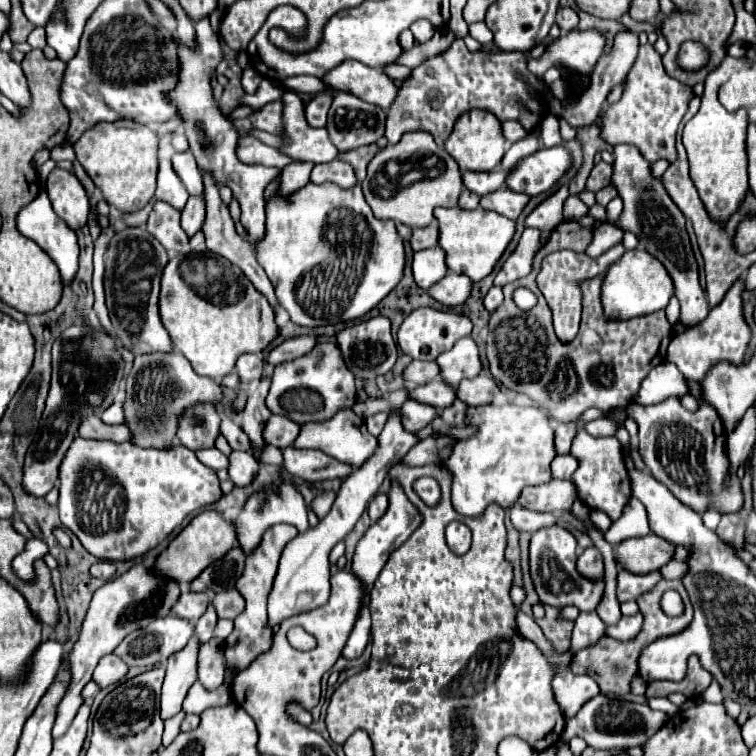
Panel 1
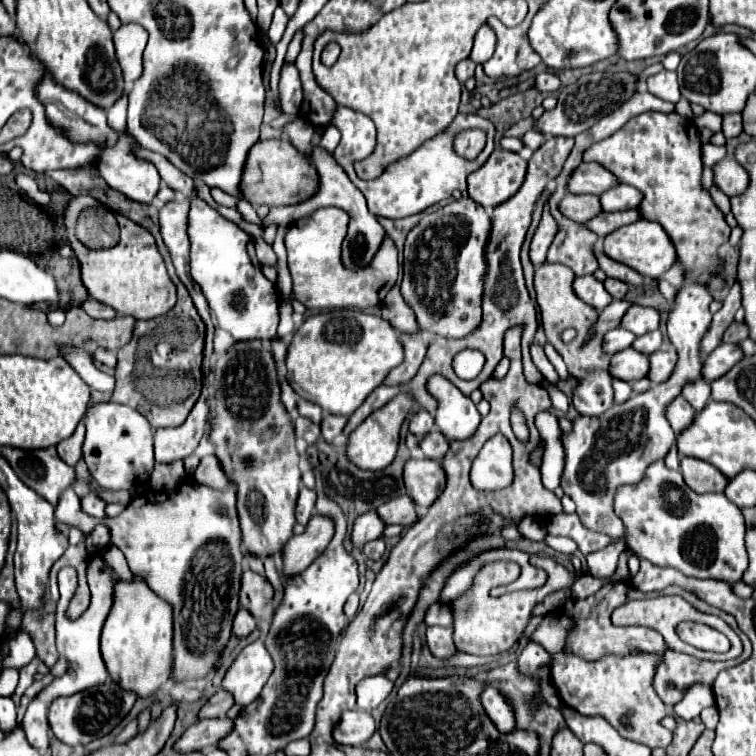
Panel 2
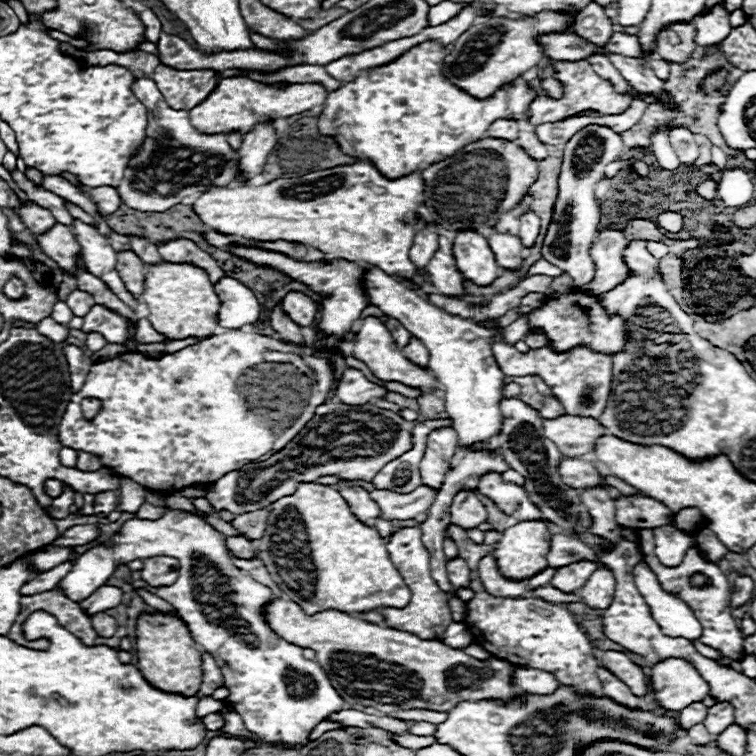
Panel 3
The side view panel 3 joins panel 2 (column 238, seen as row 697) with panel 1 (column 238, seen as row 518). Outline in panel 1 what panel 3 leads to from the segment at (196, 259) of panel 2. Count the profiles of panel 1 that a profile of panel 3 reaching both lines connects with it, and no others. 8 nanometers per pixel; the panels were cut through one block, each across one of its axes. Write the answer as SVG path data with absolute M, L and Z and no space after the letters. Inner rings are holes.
M204 18L196 24L195 32L196 44L198 44L196 48L186 48L180 40L176 40L178 58L180 58L178 82L172 90L166 92L166 98L176 108L176 116L182 120L182 128L188 138L188 144L190 144L190 152L194 154L198 168L202 172L212 174L212 178L218 186L228 186L232 190L234 198L238 200L238 204L242 208L240 220L242 220L244 228L248 230L250 240L256 242L264 236L264 222L266 222L264 190L276 178L276 174L280 170L276 167L262 166L262 164L244 164L236 156L236 148L238 148L238 140L240 140L238 128L234 126L232 120L228 120L226 114L222 114L220 104L214 100L214 94L212 94L212 74L222 60L218 34L214 34L208 18Z

